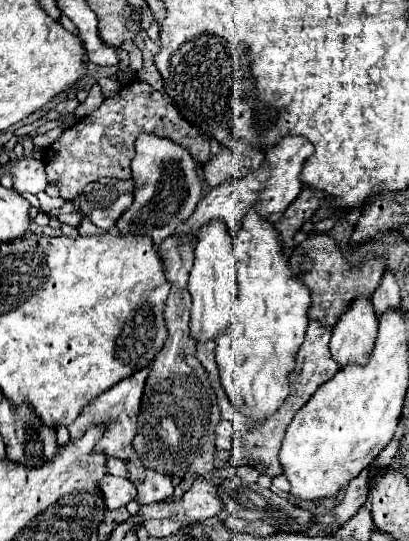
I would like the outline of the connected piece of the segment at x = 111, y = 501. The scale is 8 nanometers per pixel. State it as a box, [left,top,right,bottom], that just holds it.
[100,475,136,511]

